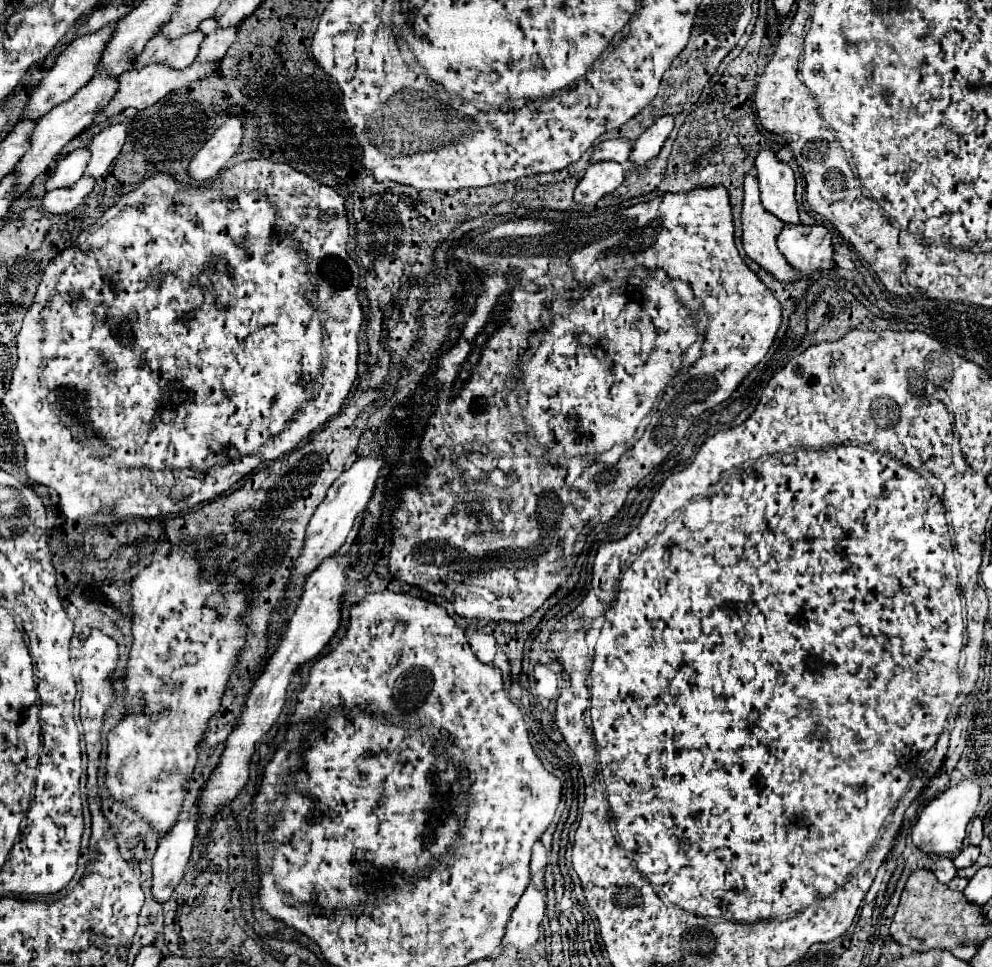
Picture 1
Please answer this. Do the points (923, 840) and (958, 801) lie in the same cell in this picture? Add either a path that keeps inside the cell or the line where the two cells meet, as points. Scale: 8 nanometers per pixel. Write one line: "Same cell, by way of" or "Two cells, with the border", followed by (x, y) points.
Same cell, by way of (930, 835)

